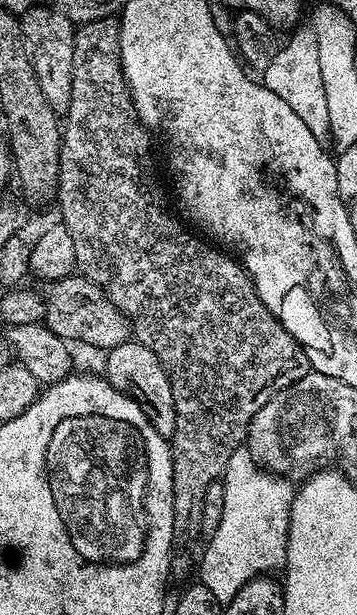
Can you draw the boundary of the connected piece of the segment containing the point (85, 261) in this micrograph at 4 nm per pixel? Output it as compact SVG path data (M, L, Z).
M108 20L83 23L76 30L72 95L62 126L59 221L70 232L70 240L74 240L76 270L104 289L108 299L132 323L135 341L150 348L170 376L176 413L170 439L174 532L176 542L182 544L200 534L206 488L223 479L226 464L230 464L230 456L247 439L248 423L258 408L274 397L277 387L302 380L310 367L308 353L290 336L279 317L262 304L243 265L211 241L195 233L187 234L185 223L172 217L152 163L148 137L149 131L136 117L136 108L128 94L124 69L120 67L120 39L113 23L112 26Z

